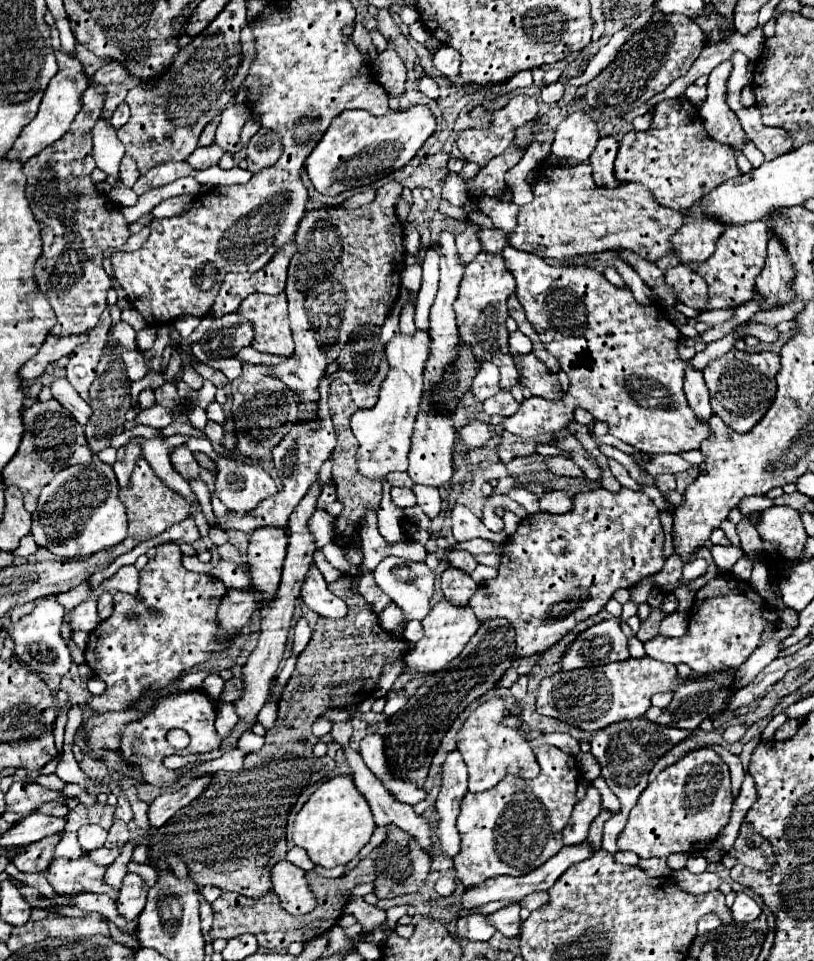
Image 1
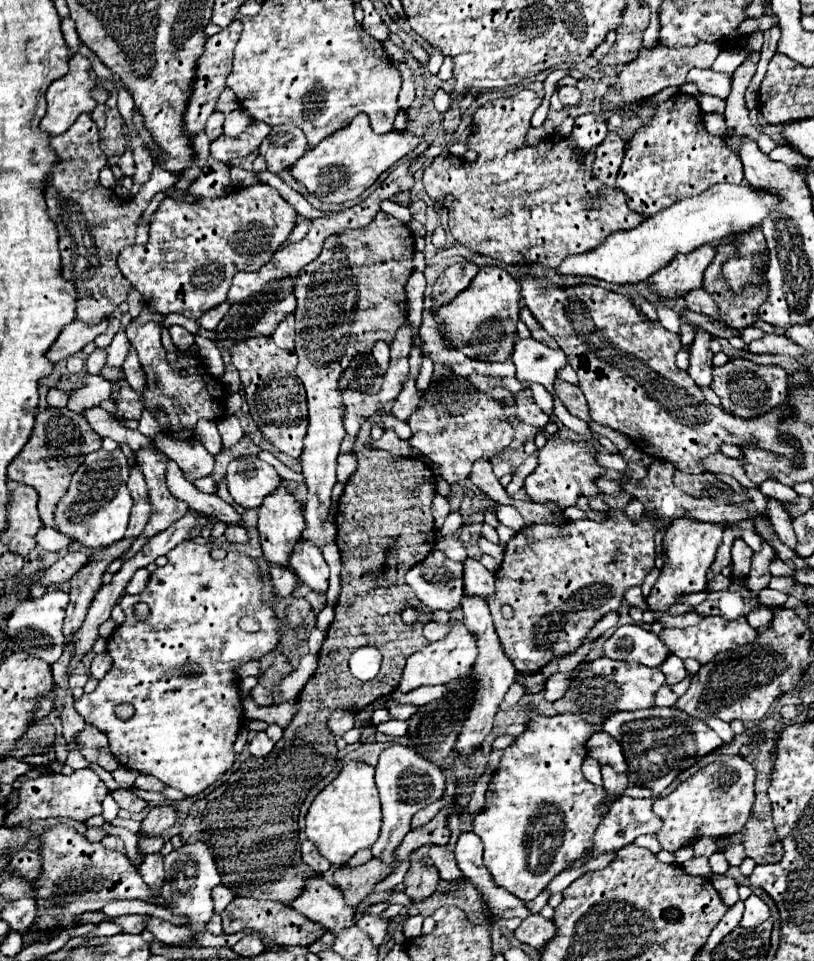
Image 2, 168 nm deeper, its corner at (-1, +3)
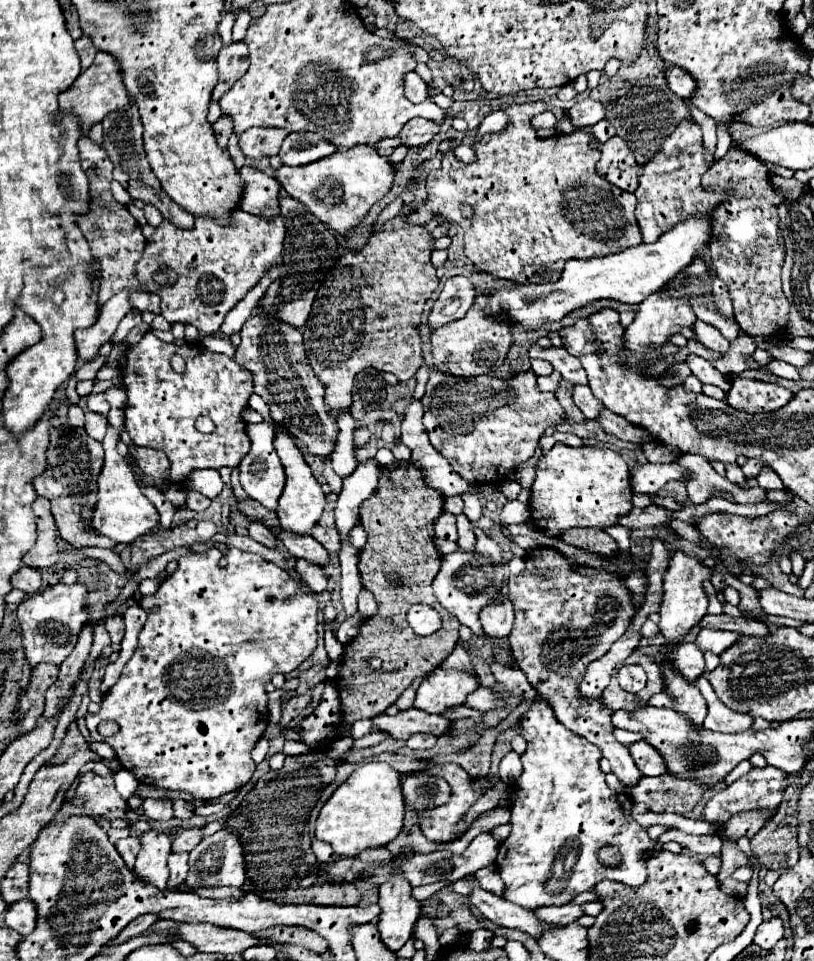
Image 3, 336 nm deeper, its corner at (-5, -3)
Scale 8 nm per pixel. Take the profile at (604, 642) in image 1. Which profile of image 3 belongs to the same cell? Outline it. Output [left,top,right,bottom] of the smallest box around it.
[671,642,707,680]

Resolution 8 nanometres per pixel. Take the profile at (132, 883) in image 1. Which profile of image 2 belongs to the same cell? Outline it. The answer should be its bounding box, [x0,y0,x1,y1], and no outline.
[137,854,163,892]

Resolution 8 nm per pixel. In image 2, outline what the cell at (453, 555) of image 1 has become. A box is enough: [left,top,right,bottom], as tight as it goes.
[463,558,493,598]

